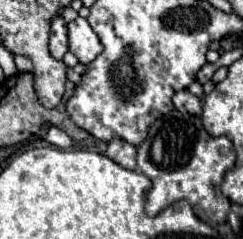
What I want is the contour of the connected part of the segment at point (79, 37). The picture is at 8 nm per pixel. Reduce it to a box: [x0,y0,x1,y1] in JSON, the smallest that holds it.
[67,17,103,65]

